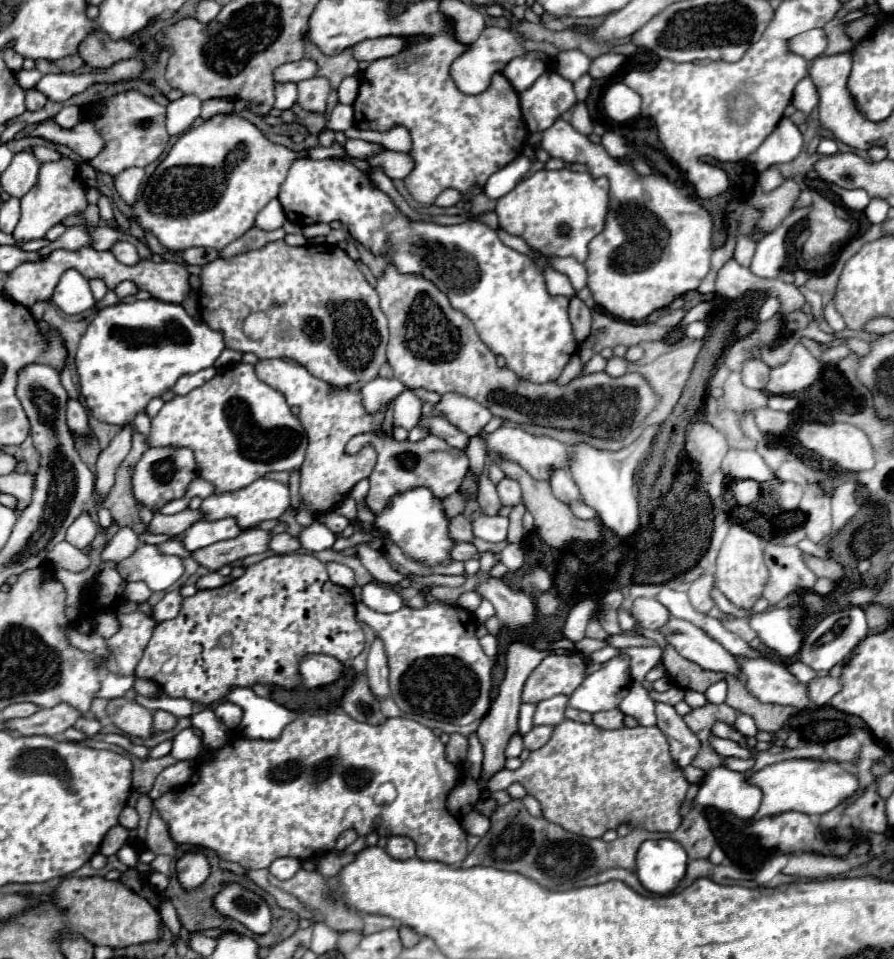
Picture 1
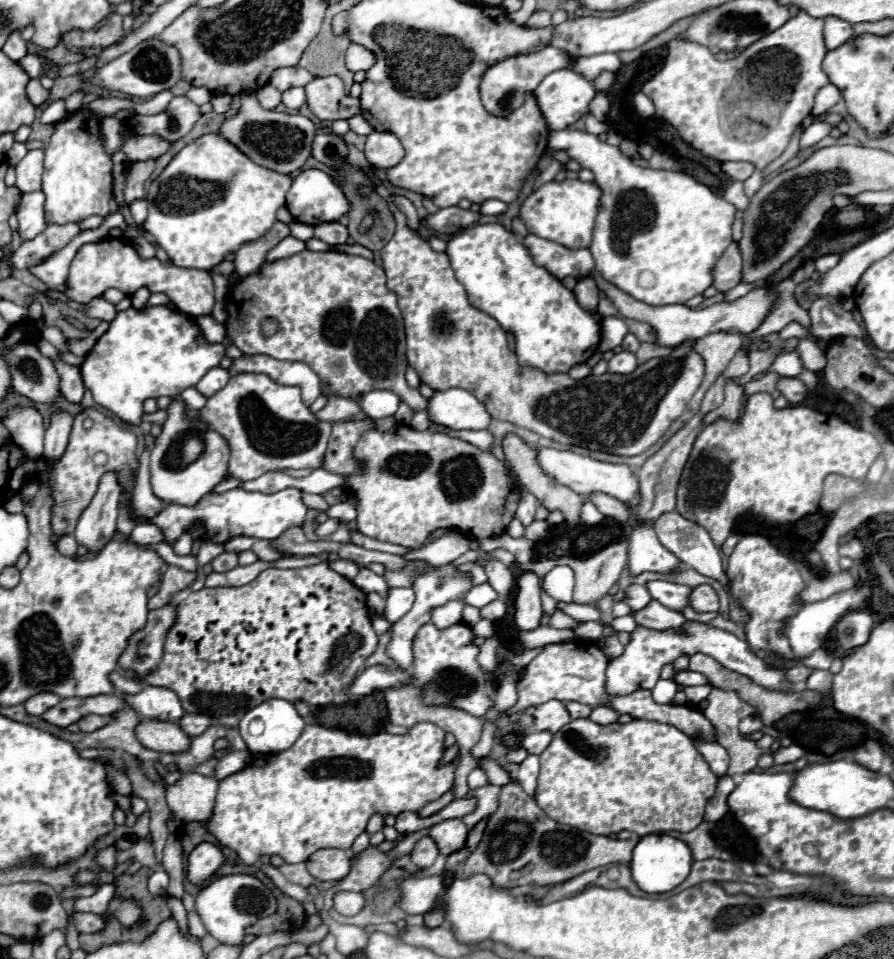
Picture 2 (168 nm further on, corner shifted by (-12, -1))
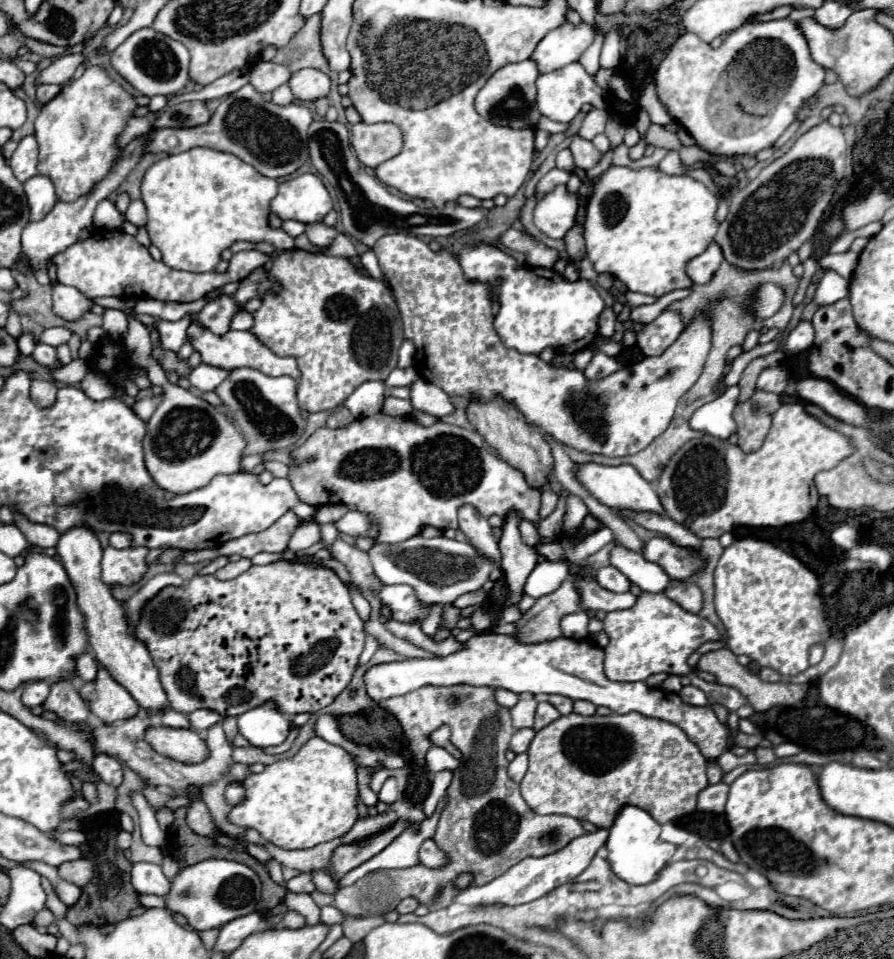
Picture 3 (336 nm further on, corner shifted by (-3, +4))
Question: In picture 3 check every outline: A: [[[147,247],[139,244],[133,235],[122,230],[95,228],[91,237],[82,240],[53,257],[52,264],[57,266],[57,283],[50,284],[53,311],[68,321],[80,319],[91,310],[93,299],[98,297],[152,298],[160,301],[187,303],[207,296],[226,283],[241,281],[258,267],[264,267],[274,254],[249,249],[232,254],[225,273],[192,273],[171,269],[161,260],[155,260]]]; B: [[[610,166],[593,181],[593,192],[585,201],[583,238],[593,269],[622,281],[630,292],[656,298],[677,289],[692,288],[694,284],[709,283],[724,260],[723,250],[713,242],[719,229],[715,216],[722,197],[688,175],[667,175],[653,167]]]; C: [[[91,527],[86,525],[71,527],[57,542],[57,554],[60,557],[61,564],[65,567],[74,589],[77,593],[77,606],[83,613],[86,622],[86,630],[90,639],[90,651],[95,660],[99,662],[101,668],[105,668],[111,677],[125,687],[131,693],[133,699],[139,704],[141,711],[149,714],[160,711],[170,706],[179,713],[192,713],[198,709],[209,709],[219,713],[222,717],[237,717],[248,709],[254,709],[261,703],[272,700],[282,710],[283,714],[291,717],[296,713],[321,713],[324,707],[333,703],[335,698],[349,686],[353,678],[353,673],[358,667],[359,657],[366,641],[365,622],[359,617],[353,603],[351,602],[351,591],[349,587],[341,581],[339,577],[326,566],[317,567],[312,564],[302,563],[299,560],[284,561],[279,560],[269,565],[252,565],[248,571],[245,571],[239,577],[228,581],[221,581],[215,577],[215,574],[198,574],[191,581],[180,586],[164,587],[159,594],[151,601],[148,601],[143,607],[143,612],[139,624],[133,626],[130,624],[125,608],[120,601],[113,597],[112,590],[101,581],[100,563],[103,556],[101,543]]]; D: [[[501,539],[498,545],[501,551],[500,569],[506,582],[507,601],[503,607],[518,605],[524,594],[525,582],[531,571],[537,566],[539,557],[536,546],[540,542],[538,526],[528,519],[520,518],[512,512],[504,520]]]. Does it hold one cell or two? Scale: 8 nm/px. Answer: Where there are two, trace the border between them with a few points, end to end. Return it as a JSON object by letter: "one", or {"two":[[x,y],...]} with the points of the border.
{"A":{"two":[[57,282],[74,286],[91,300]]},"B":{"two":[[713,242],[686,265],[686,274],[693,284]]},"C":{"two":[[133,626],[134,634],[144,644],[152,658],[162,690],[170,705]]},"D":{"two":[[520,518],[517,523],[520,538],[525,543],[535,547]]}}

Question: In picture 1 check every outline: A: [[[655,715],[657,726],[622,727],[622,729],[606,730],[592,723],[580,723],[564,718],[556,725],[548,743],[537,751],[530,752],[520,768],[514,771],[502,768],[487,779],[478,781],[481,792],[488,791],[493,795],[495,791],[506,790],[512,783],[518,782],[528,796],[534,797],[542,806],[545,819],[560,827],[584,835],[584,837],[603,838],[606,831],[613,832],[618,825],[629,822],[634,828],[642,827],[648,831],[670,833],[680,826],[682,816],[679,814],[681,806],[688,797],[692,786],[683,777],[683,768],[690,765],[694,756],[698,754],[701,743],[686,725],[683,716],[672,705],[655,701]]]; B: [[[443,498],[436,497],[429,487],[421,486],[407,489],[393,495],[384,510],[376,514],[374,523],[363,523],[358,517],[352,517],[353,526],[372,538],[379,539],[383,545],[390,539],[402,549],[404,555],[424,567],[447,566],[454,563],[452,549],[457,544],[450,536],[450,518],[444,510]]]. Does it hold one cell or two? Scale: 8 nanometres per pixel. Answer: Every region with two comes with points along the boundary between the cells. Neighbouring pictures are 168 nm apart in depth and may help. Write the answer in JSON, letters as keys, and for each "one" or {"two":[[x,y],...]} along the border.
{"A":{"two":[[657,725],[666,737],[671,760],[681,769]]},"B":"one"}

